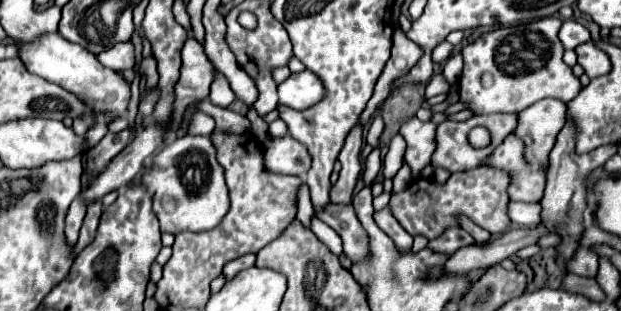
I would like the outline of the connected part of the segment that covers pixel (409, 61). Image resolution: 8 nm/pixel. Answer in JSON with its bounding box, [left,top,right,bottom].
[359,29,423,129]

